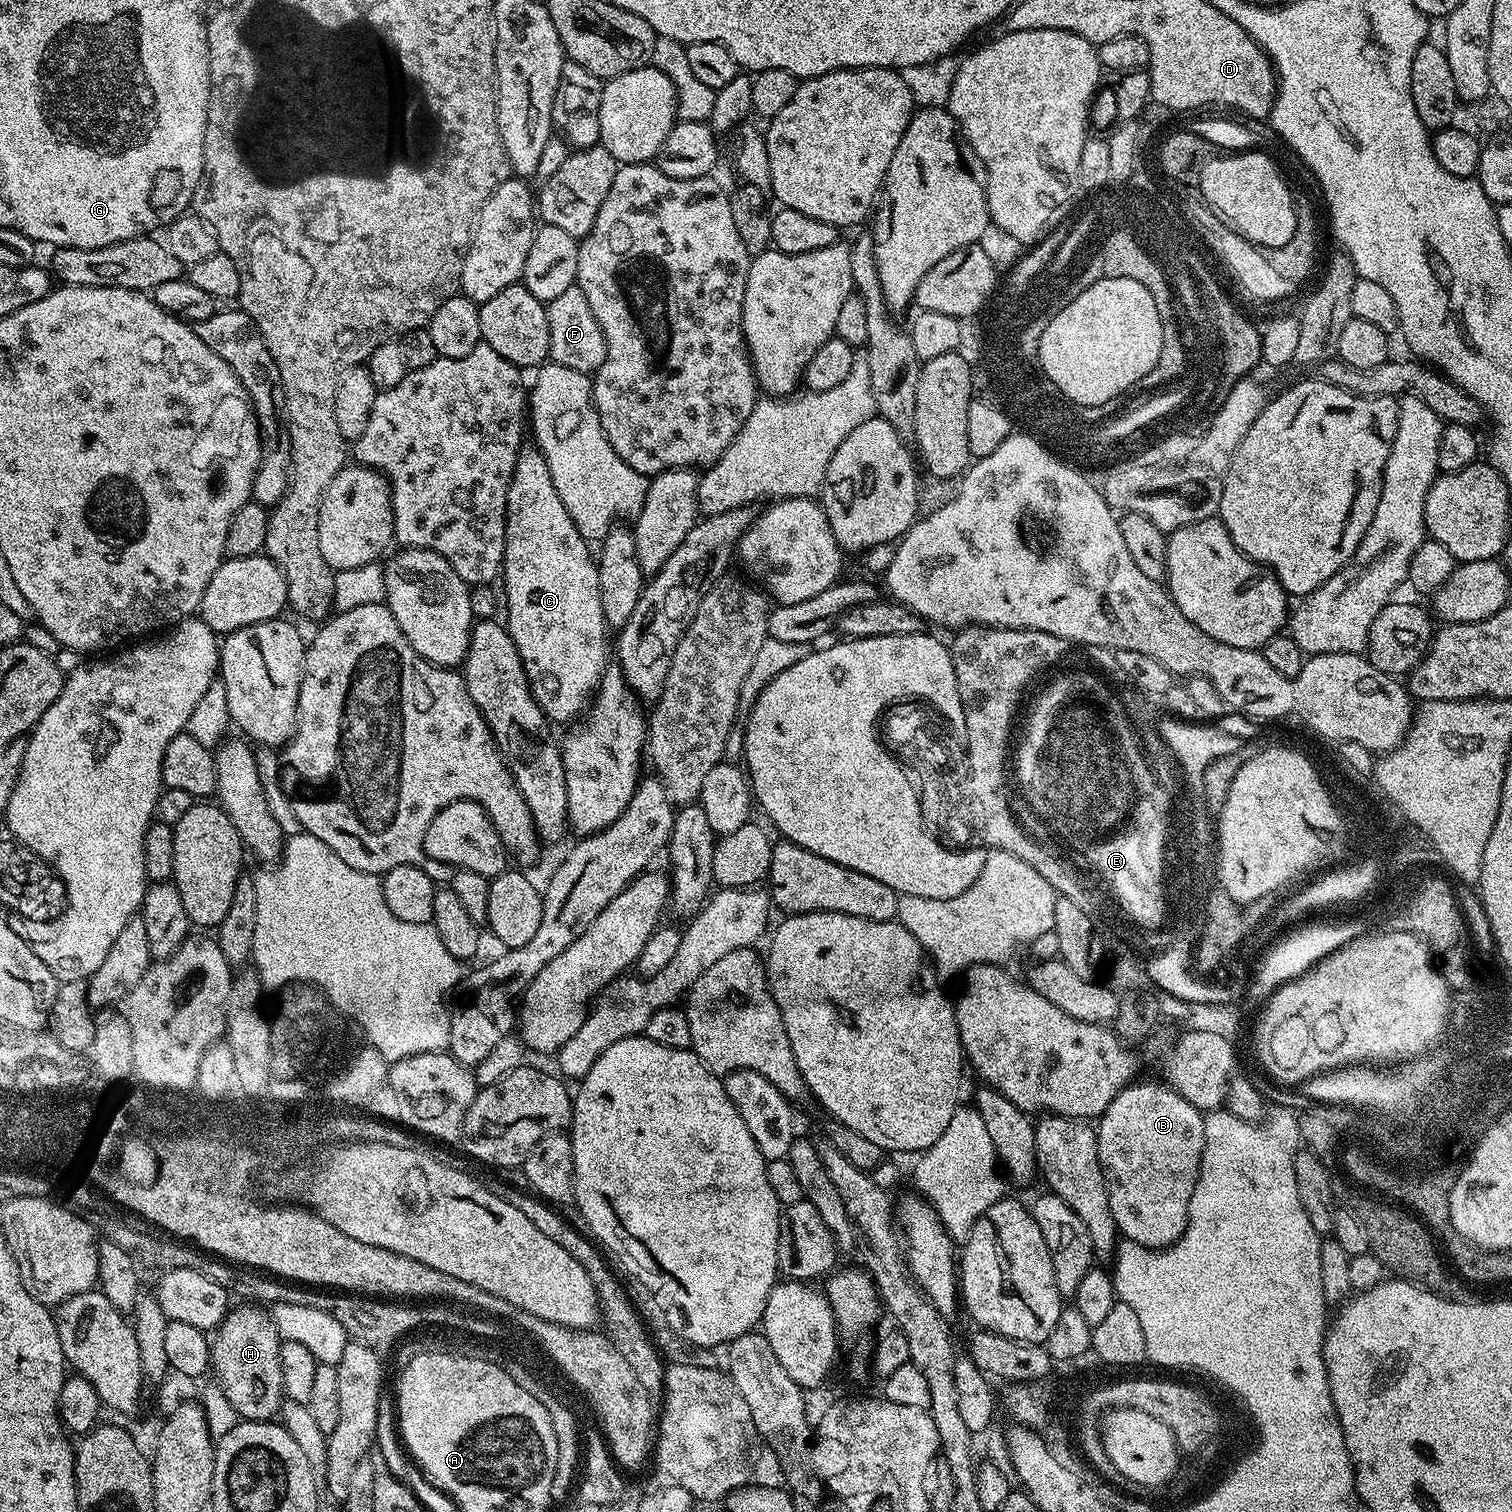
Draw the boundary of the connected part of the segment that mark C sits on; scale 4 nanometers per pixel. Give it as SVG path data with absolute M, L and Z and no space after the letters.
M535 446L521 447L520 453L516 455L514 474L510 478L510 486L506 494L506 534L504 535L504 567L502 569L504 592L502 588L502 600L506 605L506 612L508 608L506 627L518 654L522 658L522 666L526 670L528 684L532 687L532 696L538 702L540 709L544 711L544 715L556 726L564 723L567 725L569 722L575 721L589 707L596 688L600 685L602 674L610 663L610 640L608 644L610 629L602 614L602 594L598 594L597 561L594 559L594 552L588 548L591 548L589 541L584 540L582 534L578 534L578 526L574 526L570 514L566 514L566 506L562 506L562 498L558 498L558 490L554 490L554 478L550 478L550 466L546 466L546 458Z

